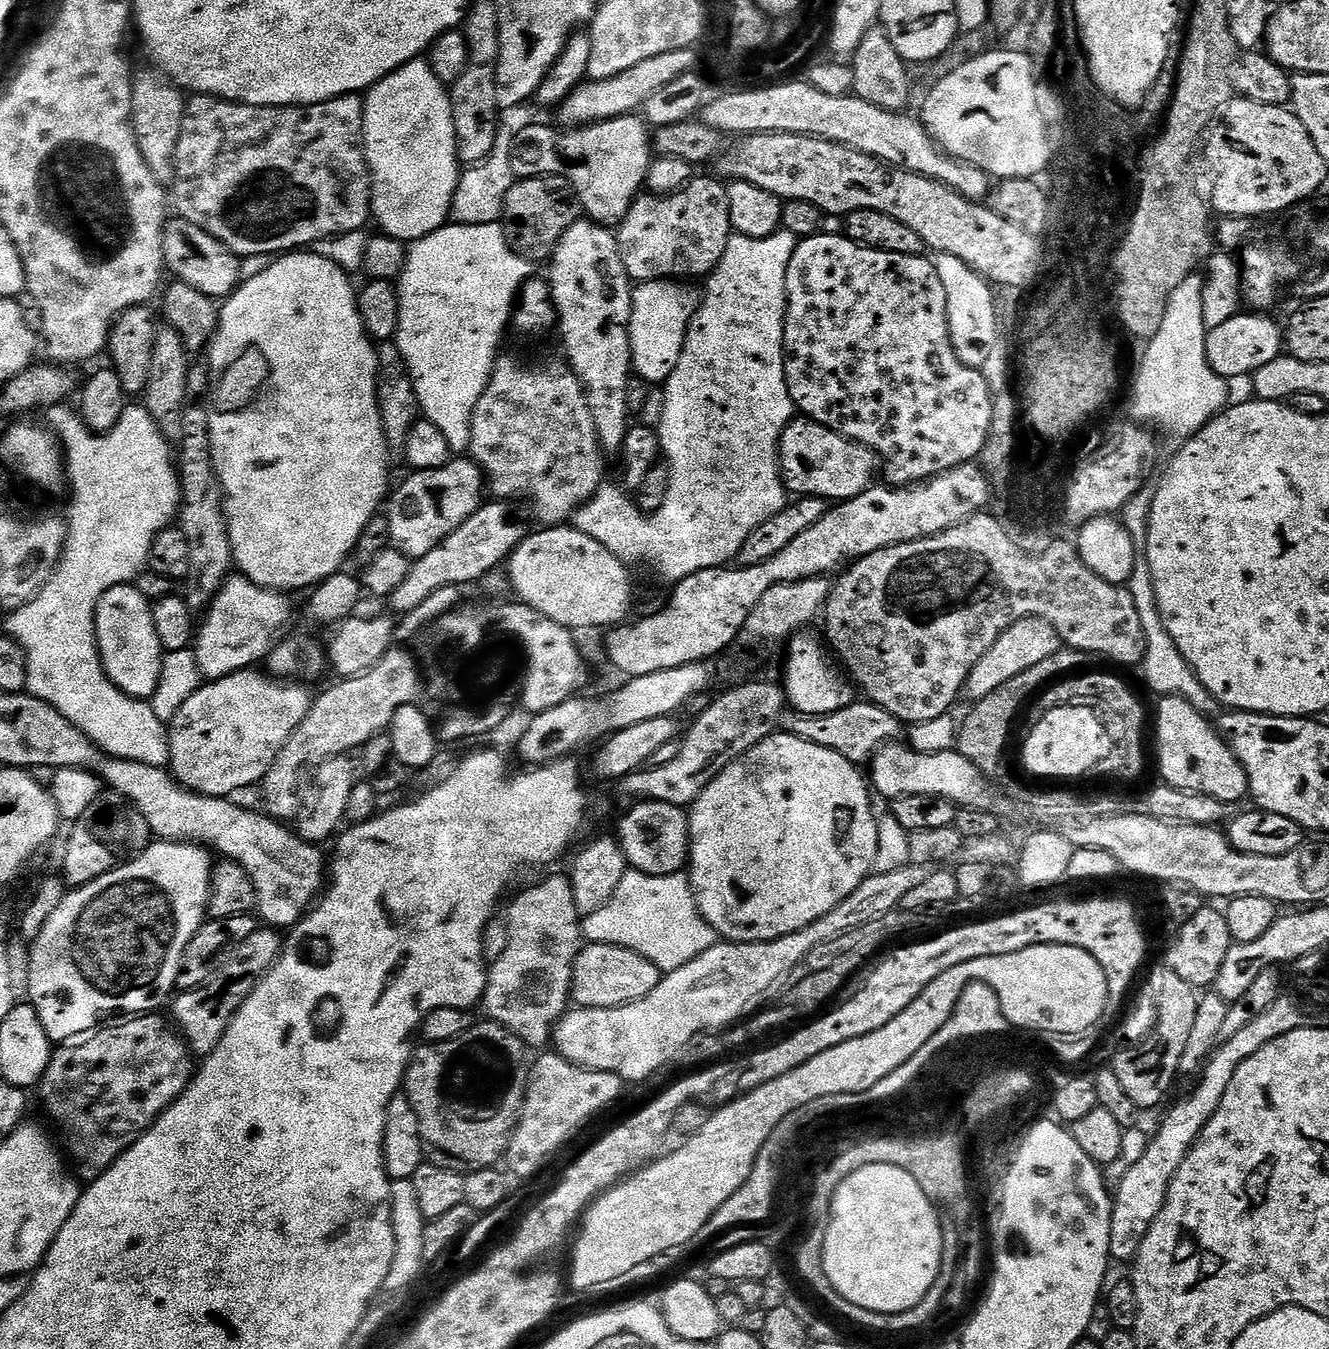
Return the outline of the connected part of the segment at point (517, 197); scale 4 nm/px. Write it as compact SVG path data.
M531 174L517 179L506 194L502 227L508 235L508 245L520 256L533 262L547 261L556 243L566 234L571 224L581 219L582 209L578 194L563 174Z

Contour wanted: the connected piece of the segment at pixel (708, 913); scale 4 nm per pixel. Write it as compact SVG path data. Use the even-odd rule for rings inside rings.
M783 730L759 740L749 752L738 757L726 766L698 794L698 798L690 805L688 812L688 863L686 875L692 882L692 893L696 895L696 905L706 918L706 922L716 931L717 937L737 944L757 944L767 940L777 940L786 934L794 934L810 922L818 922L822 914L830 914L842 898L854 894L858 886L867 876L873 875L874 858L878 858L878 826L877 813L872 813L872 800L868 797L869 785L860 777L861 769L851 764L842 754L830 750L826 746L818 746L814 742L806 742L802 738L792 736Z

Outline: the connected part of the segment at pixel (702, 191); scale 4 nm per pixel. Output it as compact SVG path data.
M708 176L701 180L693 178L685 188L679 188L669 196L641 194L636 197L636 201L615 229L616 245L629 281L692 278L688 276L704 278L716 269L722 254L726 254L728 240L734 235L730 222L728 190L723 183L719 184L719 179L716 180L711 180Z

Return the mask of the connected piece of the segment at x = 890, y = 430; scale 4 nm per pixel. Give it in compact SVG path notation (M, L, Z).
M817 234L815 236L803 237L797 243L794 250L794 258L790 258L788 269L786 270L786 290L788 291L788 309L784 315L784 373L786 374L786 382L790 390L790 398L796 403L797 409L807 419L825 424L830 430L841 432L848 440L855 440L858 444L864 444L866 447L876 453L879 463L882 465L882 476L889 485L903 486L905 484L918 484L922 480L928 480L931 476L937 476L943 472L948 472L952 468L957 468L962 464L971 464L981 455L981 452L988 444L988 438L993 434L992 426L992 388L988 384L988 380L983 376L981 369L971 368L964 364L958 358L958 354L952 345L952 335L950 334L950 326L948 325L948 311L946 310L946 290L942 290L942 278L938 278L938 270L935 263L927 255L911 256L910 254L894 254L893 252L879 252L876 248L865 248L862 244L856 244L853 240L849 240L843 234L837 236L824 236L825 234Z

